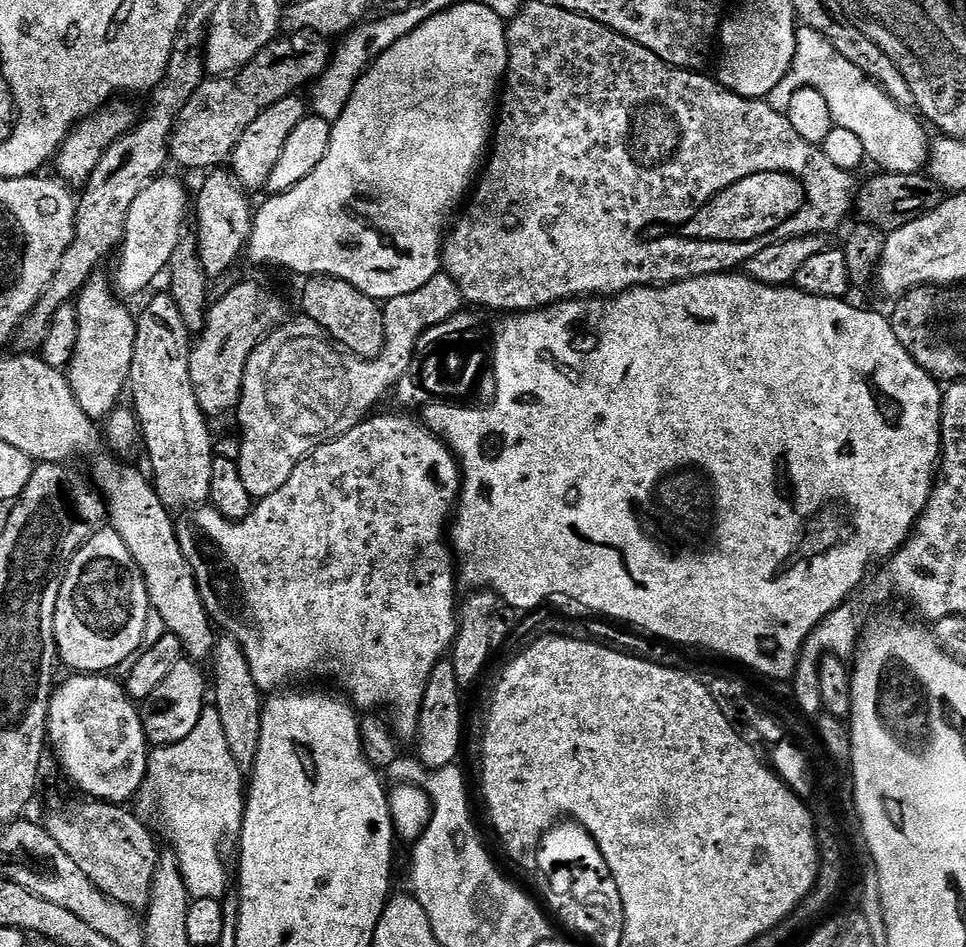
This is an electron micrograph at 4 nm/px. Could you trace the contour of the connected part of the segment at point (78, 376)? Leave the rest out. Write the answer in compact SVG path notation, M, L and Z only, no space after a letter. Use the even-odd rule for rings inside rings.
M97 274L88 281L78 299L75 301L76 313L79 316L79 340L74 358L68 363L66 375L74 396L78 398L78 406L86 410L86 414L93 418L107 418L116 411L121 403L120 395L125 395L130 381L128 375L132 369L134 358L134 342L136 341L136 316L128 313L125 301L114 291L113 285L103 274Z

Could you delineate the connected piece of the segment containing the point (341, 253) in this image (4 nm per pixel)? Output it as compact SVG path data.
M458 2L451 8L437 11L435 16L431 16L411 34L402 37L394 46L387 48L372 63L371 68L356 85L356 93L348 103L342 118L332 124L330 150L326 150L326 158L322 158L318 170L314 170L310 178L298 182L294 190L284 192L280 196L269 195L268 201L261 208L259 205L255 209L252 237L248 239L246 249L247 259L252 259L256 264L273 264L276 268L297 272L298 275L304 276L303 278L333 276L342 282L350 282L350 286L362 290L362 294L366 294L371 300L377 302L387 302L394 298L402 298L402 294L414 294L414 290L422 290L422 286L426 286L436 276L441 275L446 229L454 213L465 203L481 171L482 161L489 151L490 137L493 135L498 115L498 97L507 74L508 29L506 21L501 16L494 14L494 10L482 6L479 2L472 2L472 4Z

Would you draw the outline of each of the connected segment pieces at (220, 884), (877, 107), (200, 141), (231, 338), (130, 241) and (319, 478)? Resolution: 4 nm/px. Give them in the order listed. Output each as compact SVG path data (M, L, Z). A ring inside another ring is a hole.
M215 706L205 707L198 726L194 726L194 731L182 738L182 742L151 749L148 778L142 792L168 819L168 828L172 831L171 847L180 862L192 899L223 901L229 895L228 859L237 855L240 843L246 776L234 762L234 754L230 754L226 730L222 728L222 718L218 718Z
M800 26L796 30L794 62L786 78L766 98L768 105L785 116L790 110L793 95L803 88L818 90L818 94L826 98L833 125L850 130L865 146L867 159L880 167L877 169L898 174L925 171L930 139L924 134L925 125L921 119L909 109L899 108L873 80L854 66L854 62L846 62L846 58L842 58L842 54L838 54L838 50L818 34L818 30Z
M288 34L277 38L257 54L251 64L235 73L234 78L208 78L185 106L176 129L172 131L170 156L184 168L211 170L231 161L232 152L248 127L274 102L295 96L320 79L328 69L334 48L327 39L311 34Z
M252 280L234 285L217 304L215 301L209 307L204 331L192 345L192 383L196 386L198 406L205 416L224 416L239 405L252 351L289 316L288 308L278 293Z
M161 178L155 180L142 194L138 194L134 206L130 206L130 218L126 218L126 234L119 249L120 265L116 268L114 288L125 297L136 296L144 292L156 280L156 275L167 269L172 261L174 250L182 243L180 231L184 228L184 219L190 212L188 192L176 180ZM128 295L128 296L127 296Z
M373 414L369 416L367 420L362 421L358 426L354 426L354 430L342 434L342 438L318 446L318 450L314 450L302 462L298 462L298 466L294 466L294 474L290 478L290 482L286 482L286 486L282 486L282 490L274 490L274 494L270 494L266 499L259 501L247 519L231 522L231 520L227 520L223 514L216 511L214 507L200 506L191 513L191 516L193 515L192 528L181 527L178 535L180 537L180 545L182 546L182 554L187 558L188 565L192 567L196 585L202 594L202 602L206 606L209 616L212 617L213 621L215 621L221 629L224 627L223 631L242 646L242 650L247 656L247 661L250 662L251 673L254 674L254 682L259 688L265 693L272 694L277 690L284 690L289 686L295 685L292 683L294 683L299 676L337 676L337 678L348 687L349 694L347 693L347 695L350 697L351 703L355 705L357 709L363 710L363 708L368 708L364 710L384 710L380 708L389 708L389 710L392 711L390 720L394 725L394 731L397 737L399 737L401 741L407 742L411 736L413 739L420 730L420 707L422 706L424 691L426 690L426 682L434 670L434 666L441 663L441 661L449 655L452 645L456 642L456 633L458 631L458 600L456 604L456 580L458 584L458 568L454 563L453 549L446 539L446 529L449 527L450 517L457 507L461 493L461 464L460 461L457 460L455 452L448 447L445 441L441 440L439 436L435 436L435 434L419 419L411 420L408 416L379 416L379 414Z

